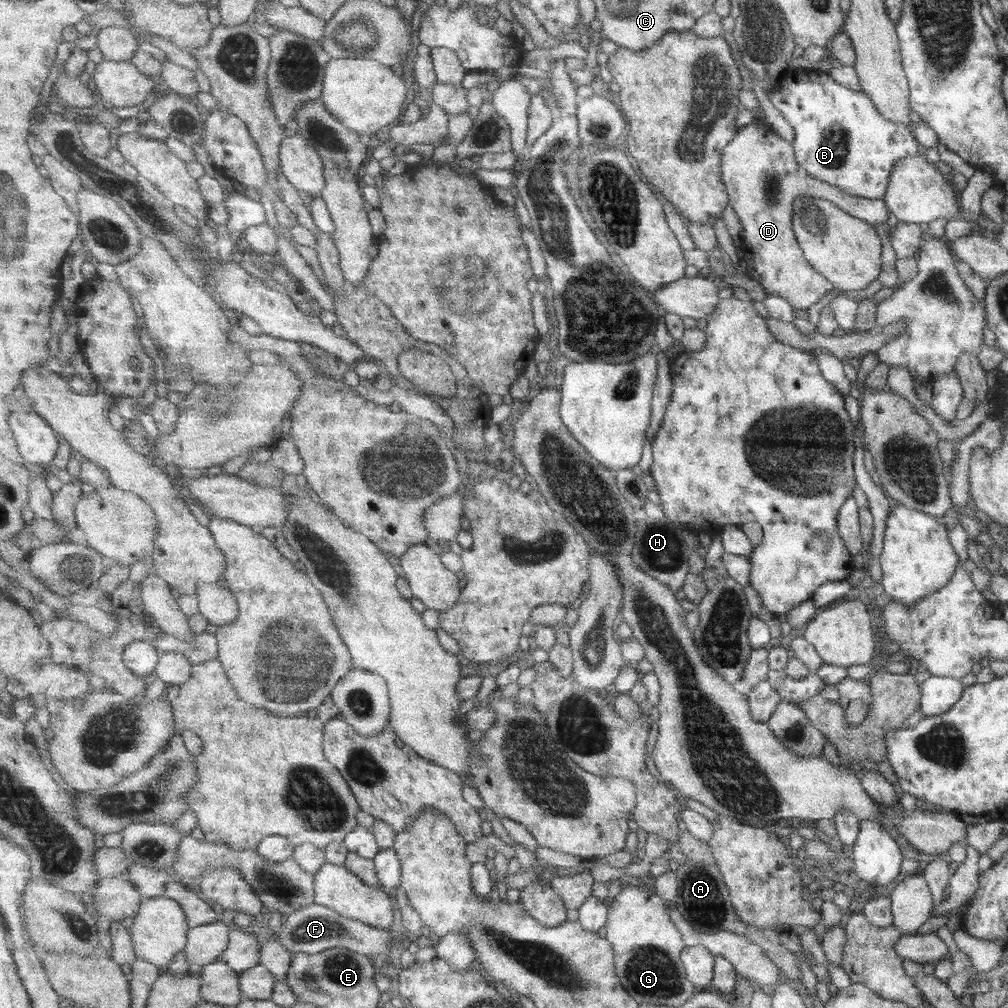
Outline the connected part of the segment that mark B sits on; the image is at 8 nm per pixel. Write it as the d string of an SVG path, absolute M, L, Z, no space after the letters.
M787 68L779 76L768 98L793 129L794 138L790 146L797 164L804 168L809 176L849 195L882 200L895 161L920 153L921 149L913 140L907 125L885 120L863 92L855 92L835 83L829 74L822 71Z

